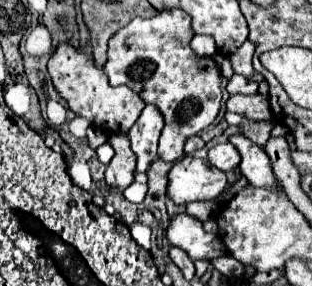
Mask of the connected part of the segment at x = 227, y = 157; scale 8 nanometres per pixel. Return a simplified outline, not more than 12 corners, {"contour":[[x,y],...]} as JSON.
{"contour":[[231,143],[209,149],[209,161],[221,171],[239,167],[239,151]]}

